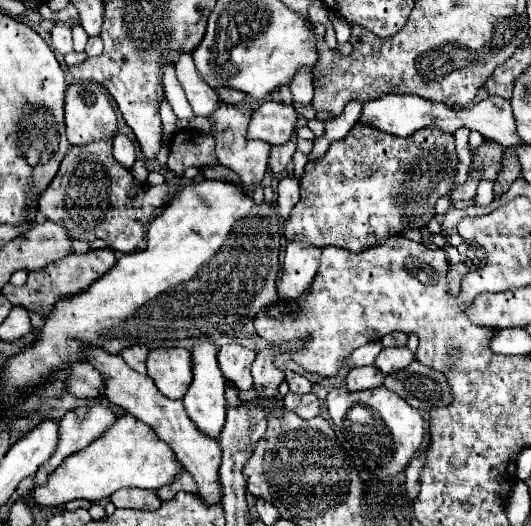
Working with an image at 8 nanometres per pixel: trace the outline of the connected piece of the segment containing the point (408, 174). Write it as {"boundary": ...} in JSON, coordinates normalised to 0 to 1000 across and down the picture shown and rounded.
{"boundary":[[[672,243],[635,270],[623,270],[616,293],[593,308],[578,308],[567,342],[567,380],[535,428],[539,452],[574,456],[589,468],[638,468],[676,479],[695,464],[725,456],[725,449],[755,445],[759,433],[797,433],[819,411],[819,384],[838,373],[861,335],[861,293],[853,259],[823,243],[797,243],[778,259],[751,262],[710,243]]]}

